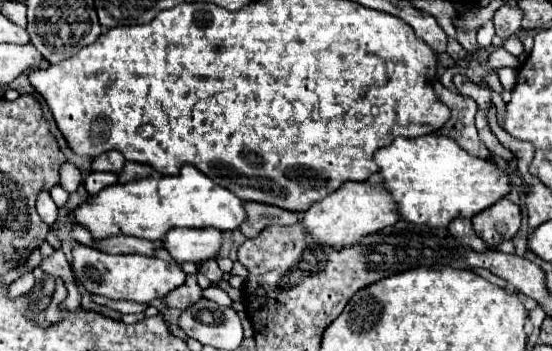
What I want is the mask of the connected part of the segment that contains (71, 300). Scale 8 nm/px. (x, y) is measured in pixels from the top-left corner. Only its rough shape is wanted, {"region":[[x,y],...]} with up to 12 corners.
{"region":[[65,283],[69,295],[61,303],[69,311],[81,311],[77,285]]}

